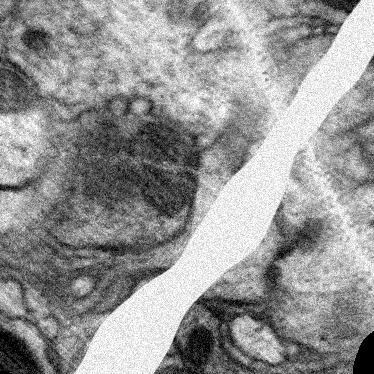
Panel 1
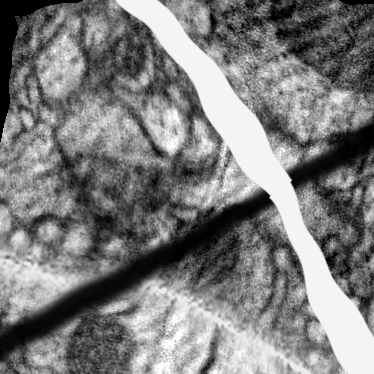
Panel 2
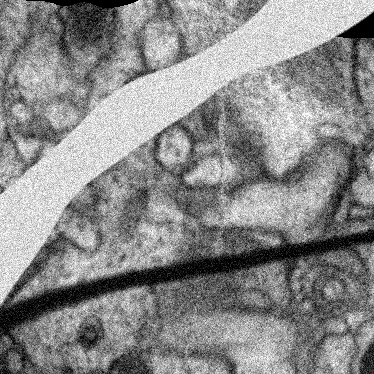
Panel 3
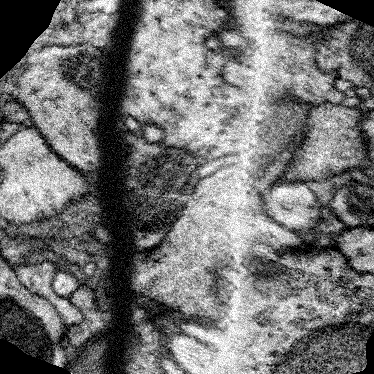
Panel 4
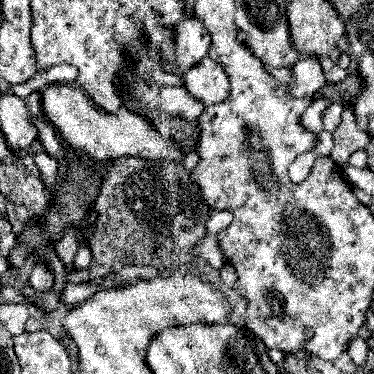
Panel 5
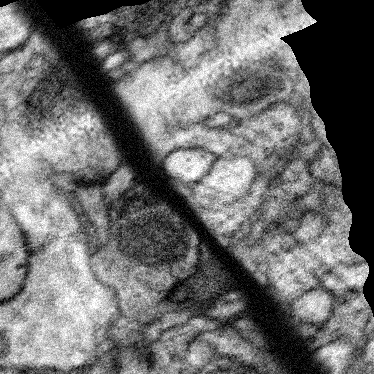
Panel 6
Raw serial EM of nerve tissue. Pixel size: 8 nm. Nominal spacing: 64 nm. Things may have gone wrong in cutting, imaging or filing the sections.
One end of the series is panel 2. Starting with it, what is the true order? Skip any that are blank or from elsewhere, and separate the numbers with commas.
2, 4, 1, 3, 5, 6

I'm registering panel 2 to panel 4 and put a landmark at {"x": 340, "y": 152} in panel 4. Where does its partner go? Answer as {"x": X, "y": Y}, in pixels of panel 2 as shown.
{"x": 95, "y": 100}

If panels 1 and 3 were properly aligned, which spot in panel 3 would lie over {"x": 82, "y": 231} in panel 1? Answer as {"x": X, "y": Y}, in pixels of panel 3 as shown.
{"x": 273, "y": 293}

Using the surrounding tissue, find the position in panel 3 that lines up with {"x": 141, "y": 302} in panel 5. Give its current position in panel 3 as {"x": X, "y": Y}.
{"x": 233, "y": 327}

